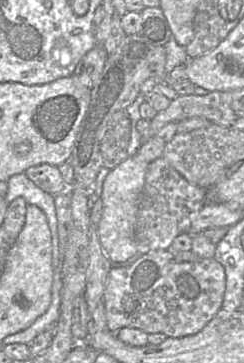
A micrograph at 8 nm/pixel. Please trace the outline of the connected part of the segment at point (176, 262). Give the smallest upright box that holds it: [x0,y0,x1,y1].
[103,250,225,338]

